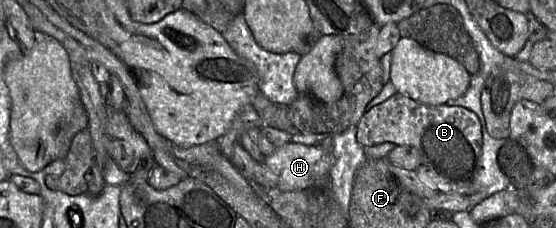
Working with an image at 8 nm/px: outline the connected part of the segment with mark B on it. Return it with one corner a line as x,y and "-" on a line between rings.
396,93
384,102
380,103
377,106
374,106
372,109
365,112
361,120
357,125
357,134
356,139
358,143
360,143
363,147
373,146
377,144
382,144
385,142
391,142
396,144
397,146
413,146
420,152
422,158
422,164
428,165
432,167
438,174
444,177
447,180
450,180
457,185
471,185
476,177
478,161
481,155
482,143
483,143
483,135
482,135
482,127
480,120
476,113
473,111
459,106
446,106
444,104
440,105
427,105
413,100
412,98
403,95
401,93

